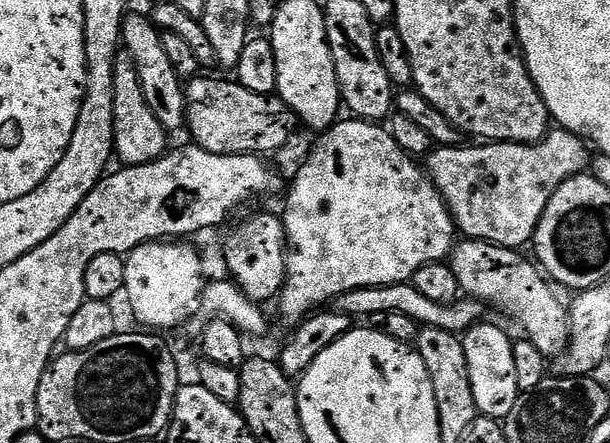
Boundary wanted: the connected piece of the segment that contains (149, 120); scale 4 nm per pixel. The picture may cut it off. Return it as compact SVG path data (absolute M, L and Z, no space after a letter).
M122 52L114 60L114 144L116 145L114 154L117 159L121 158L124 166L141 166L150 164L158 160L162 155L168 153L170 149L169 131L158 124L158 116L150 112L150 104L146 104L146 96L142 92L142 80L138 80L138 68L134 60L127 52Z

